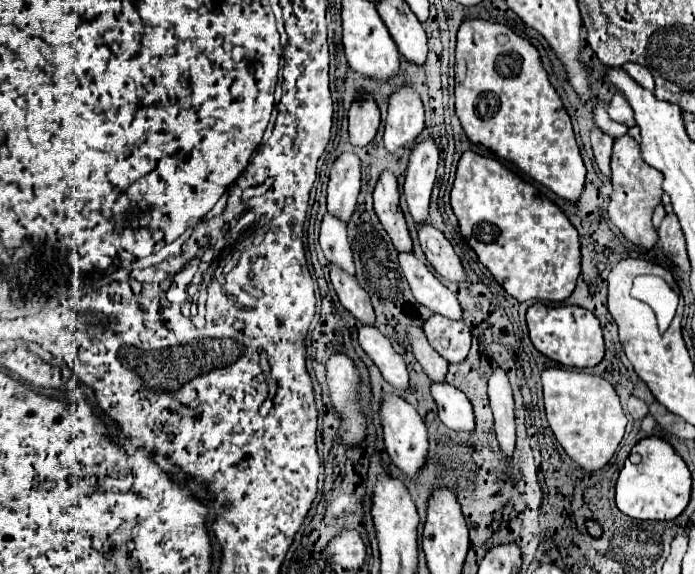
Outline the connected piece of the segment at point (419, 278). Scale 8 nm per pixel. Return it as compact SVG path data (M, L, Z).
M401 253L399 263L415 299L421 305L431 309L433 313L445 315L447 319L463 317L463 309L457 297L429 271L425 263L421 263L413 253Z

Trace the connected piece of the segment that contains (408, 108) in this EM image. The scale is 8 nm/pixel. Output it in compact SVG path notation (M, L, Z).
M409 87L395 91L389 101L389 115L383 135L387 153L393 155L403 147L413 145L411 141L417 141L423 127L423 103L419 95Z

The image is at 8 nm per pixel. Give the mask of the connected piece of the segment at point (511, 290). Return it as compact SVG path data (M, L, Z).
M465 151L459 159L455 183L451 189L451 207L459 219L461 235L473 247L479 261L491 271L495 281L511 297L515 297L517 301L563 301L573 293L575 281L581 271L577 229L553 201L549 201L549 207L543 207L539 191L531 183L523 181L517 173L509 171L503 163L491 157L481 157L475 151Z

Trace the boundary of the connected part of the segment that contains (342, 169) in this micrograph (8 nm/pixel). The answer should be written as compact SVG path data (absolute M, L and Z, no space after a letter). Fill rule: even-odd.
M343 153L331 167L327 187L327 209L343 223L349 223L357 211L357 197L361 191L361 163L355 153Z

